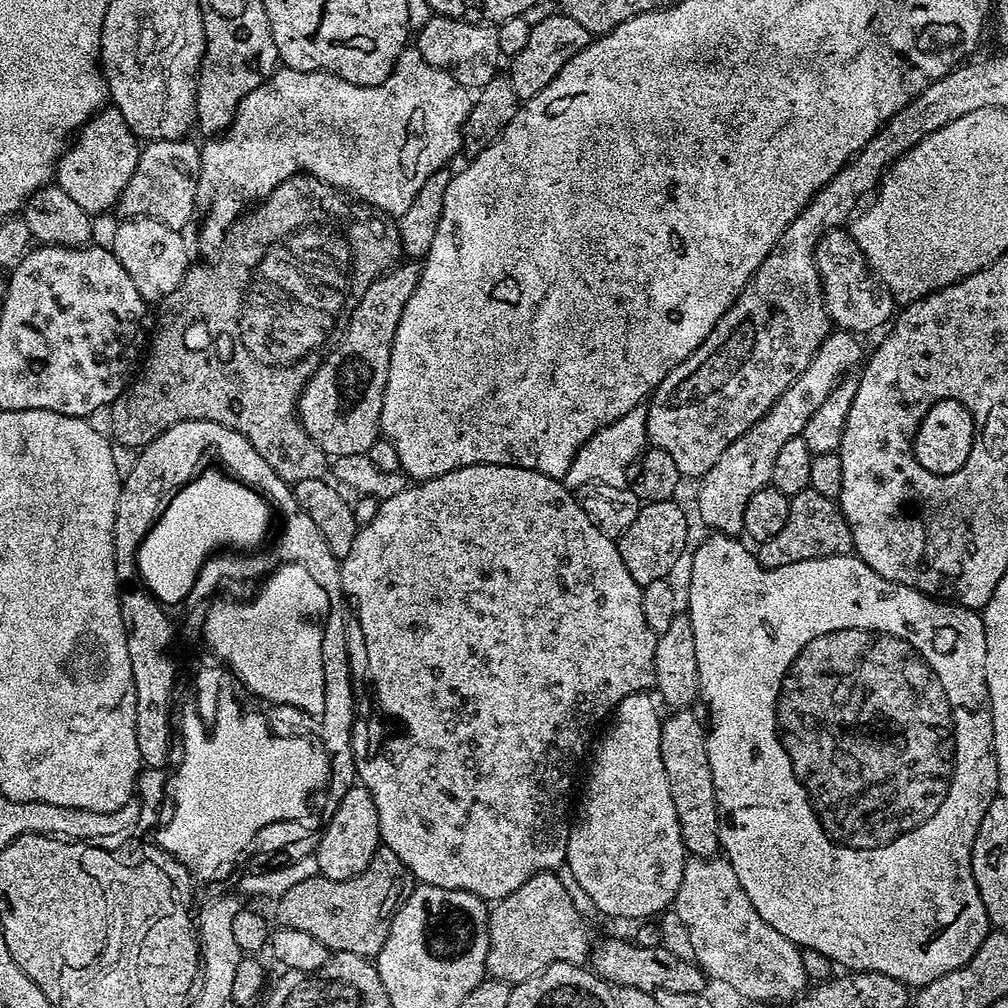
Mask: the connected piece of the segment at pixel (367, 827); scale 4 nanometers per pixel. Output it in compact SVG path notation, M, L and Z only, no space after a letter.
M362 786L352 787L340 802L337 809L327 817L328 825L324 833L319 833L319 844L315 850L315 858L320 867L319 875L331 880L349 880L374 858L377 848L381 847L380 827L378 826L378 810L374 806L374 798Z

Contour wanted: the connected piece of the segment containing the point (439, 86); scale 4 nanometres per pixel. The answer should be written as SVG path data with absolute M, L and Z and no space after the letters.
M406 46L394 66L394 70L386 78L386 82L375 84L374 86L362 86L350 82L341 76L334 76L331 72L317 70L314 72L303 72L283 66L277 67L272 75L265 79L262 86L250 90L246 98L240 100L240 105L236 111L236 117L227 132L205 139L200 148L200 172L196 175L196 207L204 212L204 221L200 224L200 248L209 254L215 254L224 246L224 235L228 233L228 228L235 220L239 220L245 215L246 210L261 203L279 184L286 182L286 178L297 175L301 172L317 176L319 180L325 180L327 184L334 188L343 190L349 197L355 198L359 203L373 209L379 210L385 217L399 218L406 214L406 209L410 207L410 202L414 202L414 194L422 190L422 185L426 183L426 178L434 174L439 168L445 167L455 152L459 153L462 148L462 129L469 110L472 109L473 97L469 89L463 88L446 70L438 70L438 66L430 66L426 58L414 46Z

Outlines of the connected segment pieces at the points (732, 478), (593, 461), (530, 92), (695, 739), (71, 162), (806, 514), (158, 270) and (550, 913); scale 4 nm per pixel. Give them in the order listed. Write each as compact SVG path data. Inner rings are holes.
M829 332L814 354L810 366L806 366L806 370L794 378L794 382L782 393L778 402L774 402L771 410L761 420L754 422L746 434L722 450L722 458L718 458L718 462L714 462L714 466L710 466L710 470L699 481L700 493L696 496L700 520L708 530L735 537L743 533L742 514L746 514L746 502L750 502L750 497L758 490L769 487L774 458L778 458L784 443L803 433L806 422L810 422L810 414L814 414L814 410L818 410L818 406L830 398L845 373L861 363L860 344L856 340L859 339L851 332Z
M643 407L635 408L630 410L630 414L622 414L622 418L595 432L578 450L570 470L562 481L564 487L575 490L590 482L606 482L606 486L627 485L630 480L630 469L643 456L645 448L649 447L647 417L647 411Z
M555 15L544 16L540 21L532 24L530 38L526 38L526 46L522 46L522 50L518 50L518 54L511 57L509 64L512 65L506 69L510 86L522 102L534 98L534 94L550 86L550 82L558 78L562 66L566 66L566 62L570 62L570 58L574 58L574 54L578 54L590 42L590 34L586 26L574 22L574 18L569 16Z
M691 707L673 711L672 716L665 715L660 726L660 749L662 750L662 766L666 766L666 778L670 782L670 798L674 798L674 814L678 814L678 826L682 834L685 853L693 857L715 857L721 851L720 819L716 809L716 791L714 778L710 774L710 758L708 757L708 737L703 719L696 720Z
M105 106L75 133L74 139L61 152L60 159L56 161L55 183L66 190L66 194L70 194L70 198L74 198L74 202L78 202L82 210L89 214L104 212L111 204L113 207L119 201L126 182L130 182L130 174L134 174L134 166L138 166L140 149L137 136L130 130L130 126L126 126L122 114L115 106Z
M807 488L789 499L790 514L786 514L786 522L774 538L759 545L754 555L763 568L790 566L794 562L806 562L814 558L830 558L846 556L853 551L850 526L842 514L839 503L830 498L822 498L818 490Z
M145 216L124 218L119 222L121 224L112 236L110 247L118 262L122 262L122 270L130 274L130 282L134 282L145 302L165 300L184 280L184 274L190 267L185 237L170 230L170 226L162 226L162 222Z
M556 872L534 874L514 894L495 901L488 914L490 946L486 954L487 975L509 985L526 982L546 966L558 962L583 965L589 959L594 939L580 917L568 888Z

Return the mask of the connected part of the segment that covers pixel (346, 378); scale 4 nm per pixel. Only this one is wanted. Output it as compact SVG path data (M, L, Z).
M404 263L377 276L371 286L361 291L358 297L360 305L351 309L352 317L348 320L344 337L317 366L316 373L305 382L304 389L299 389L300 425L329 458L367 454L381 435L382 394L386 390L394 334L402 310L420 281L421 265Z

